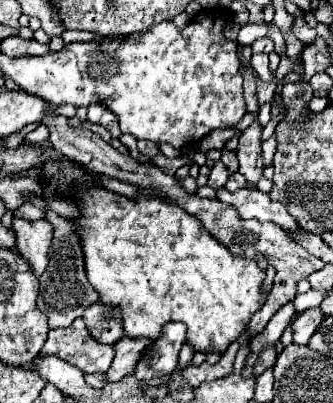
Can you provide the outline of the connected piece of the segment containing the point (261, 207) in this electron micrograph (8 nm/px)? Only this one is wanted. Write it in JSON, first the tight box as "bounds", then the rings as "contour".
{"bounds":[217,188,305,236],"contour":[[[225,188],[217,190],[217,200],[231,204],[241,218],[257,218],[259,222],[275,222],[281,228],[289,230],[291,234],[301,236],[301,232],[305,232],[297,220],[293,220],[293,216],[289,216],[285,204],[271,200],[271,196],[267,192],[261,190],[249,190],[249,188],[241,188],[237,192],[227,192]]]}

